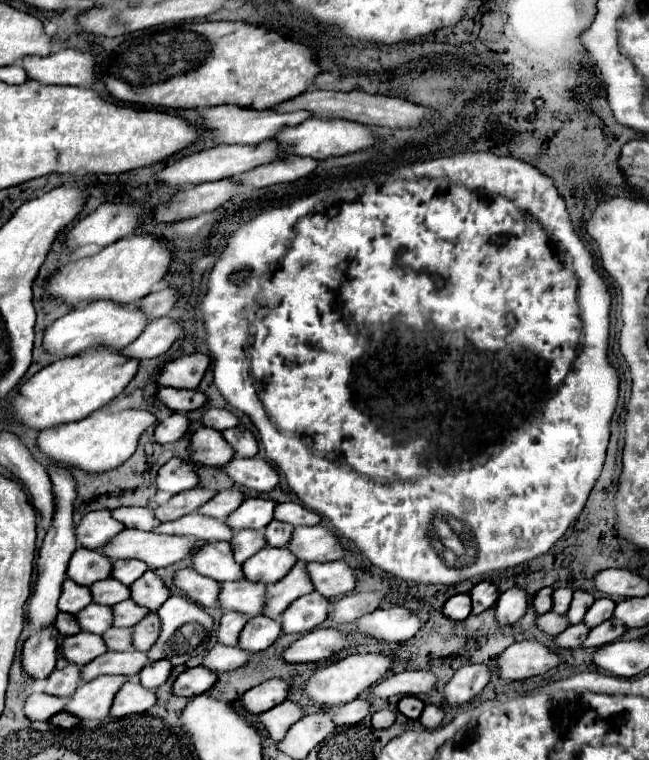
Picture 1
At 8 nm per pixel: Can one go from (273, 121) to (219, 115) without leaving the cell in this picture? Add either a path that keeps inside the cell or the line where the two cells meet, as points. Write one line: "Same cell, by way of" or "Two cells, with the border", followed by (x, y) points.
Same cell, by way of (227, 118), (220, 114)

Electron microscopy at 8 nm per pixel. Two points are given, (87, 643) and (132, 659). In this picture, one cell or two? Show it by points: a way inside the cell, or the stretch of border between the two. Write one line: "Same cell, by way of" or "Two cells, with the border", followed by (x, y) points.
Two cells, with the border (81, 667), (84, 667), (86, 664), (92, 662), (92, 660), (99, 658), (102, 654), (106, 654), (106, 652), (109, 651)

